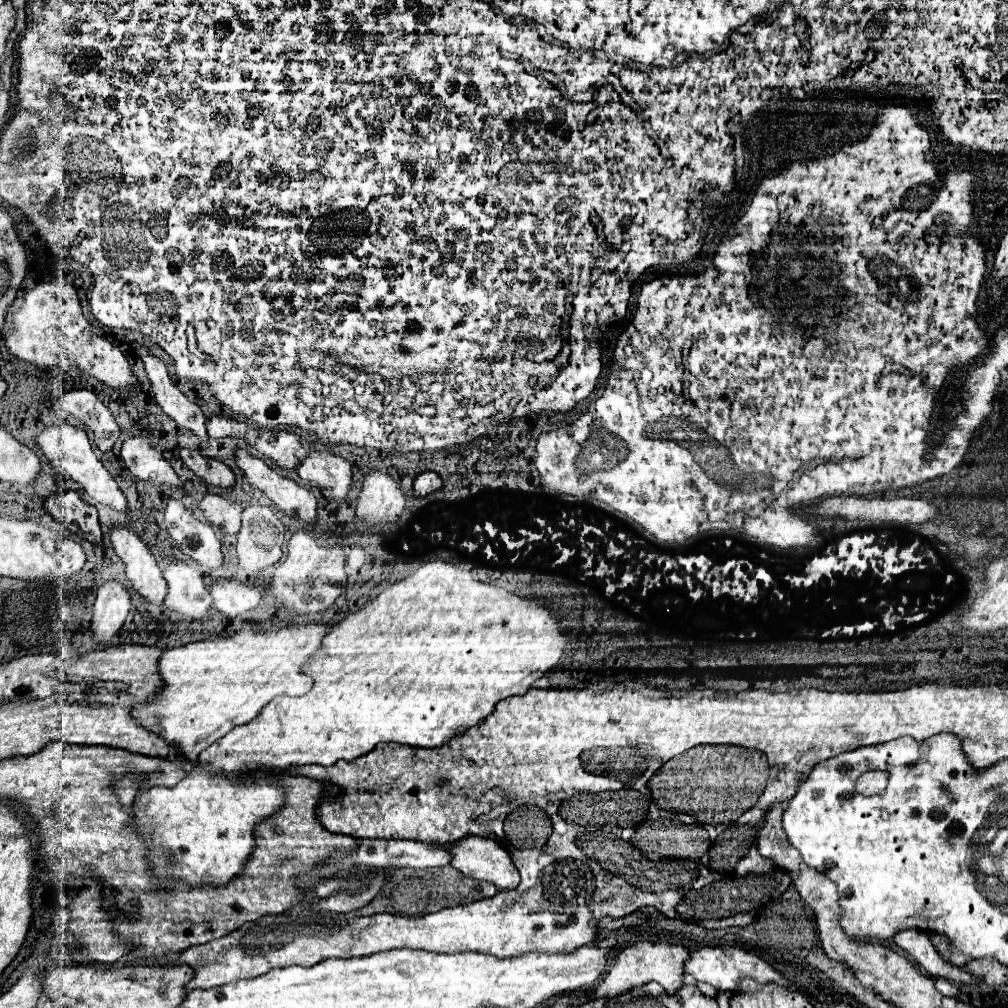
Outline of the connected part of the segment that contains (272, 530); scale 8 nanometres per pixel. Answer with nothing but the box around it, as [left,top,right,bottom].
[237,502,285,576]

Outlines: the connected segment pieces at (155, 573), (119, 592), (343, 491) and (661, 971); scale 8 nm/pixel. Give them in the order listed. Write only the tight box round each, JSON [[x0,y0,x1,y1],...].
[[111,526,167,606],[89,580,131,644],[297,450,353,506],[593,942,689,998]]

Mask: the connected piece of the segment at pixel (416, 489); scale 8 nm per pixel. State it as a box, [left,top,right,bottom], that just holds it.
[413,472,443,498]

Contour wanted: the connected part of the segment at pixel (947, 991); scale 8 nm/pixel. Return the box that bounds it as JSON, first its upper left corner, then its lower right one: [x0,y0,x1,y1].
[935,978,959,1000]

